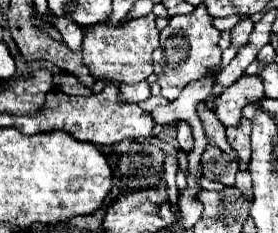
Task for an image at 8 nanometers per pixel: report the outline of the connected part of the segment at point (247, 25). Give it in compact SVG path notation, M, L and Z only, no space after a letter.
M244 16L244 18L232 28L230 46L236 48L236 50L240 50L240 48L248 42L248 36L250 36L250 32L252 32L252 26L254 26L254 22L250 20L250 16Z

